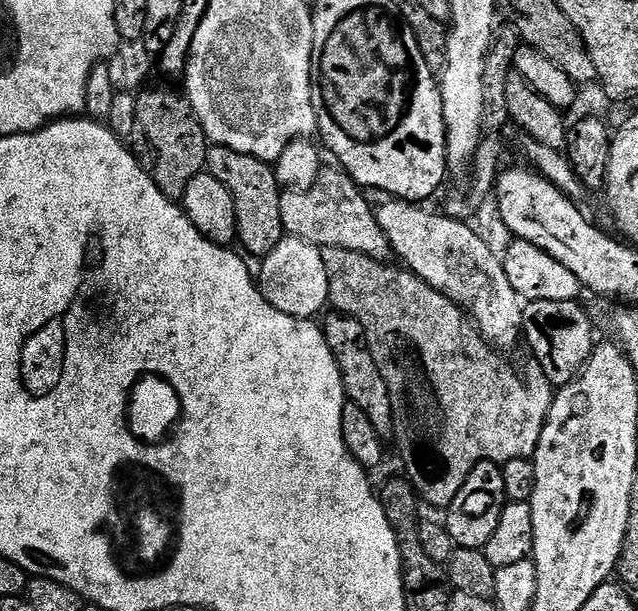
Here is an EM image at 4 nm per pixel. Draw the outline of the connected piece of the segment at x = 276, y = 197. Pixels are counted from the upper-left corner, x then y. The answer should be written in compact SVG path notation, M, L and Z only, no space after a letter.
M213 145L207 151L205 168L227 191L231 191L231 199L235 199L235 215L237 216L237 241L252 255L262 259L275 247L279 247L281 238L286 236L281 214L282 188L277 183L274 166L267 161L260 161L251 155L243 155L239 151L231 151L226 145Z

